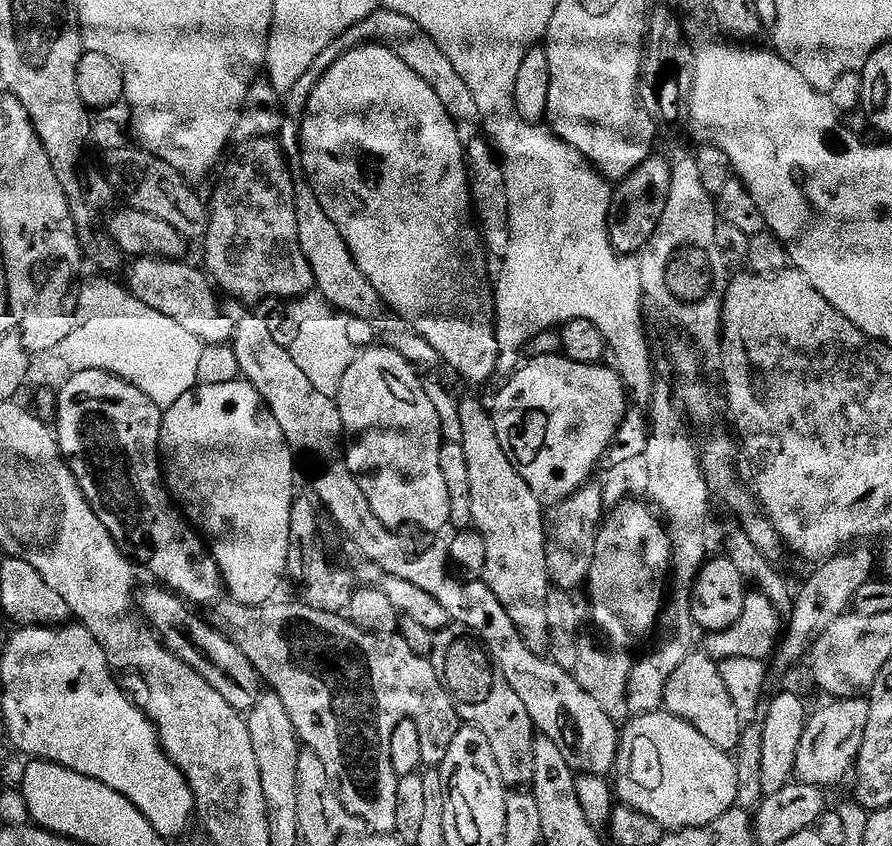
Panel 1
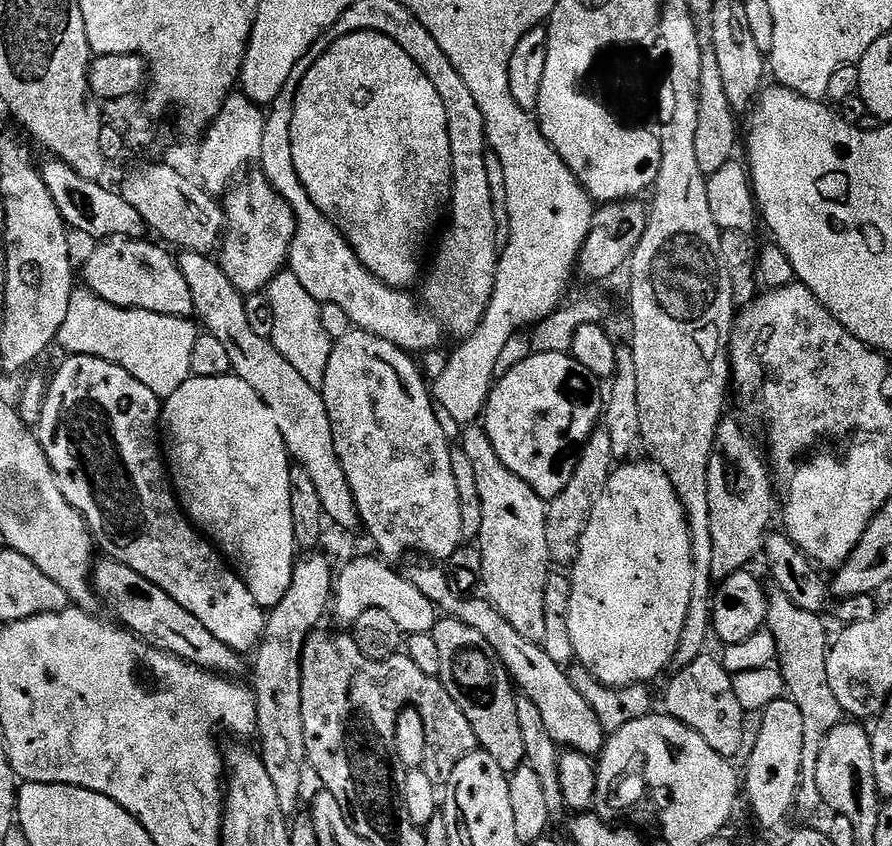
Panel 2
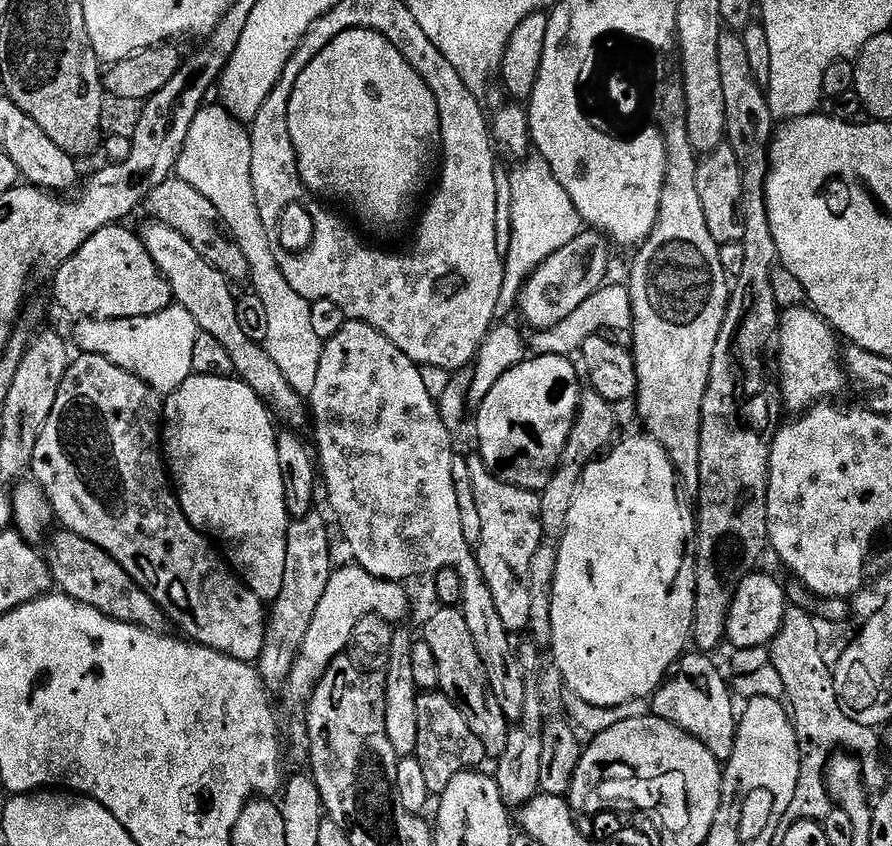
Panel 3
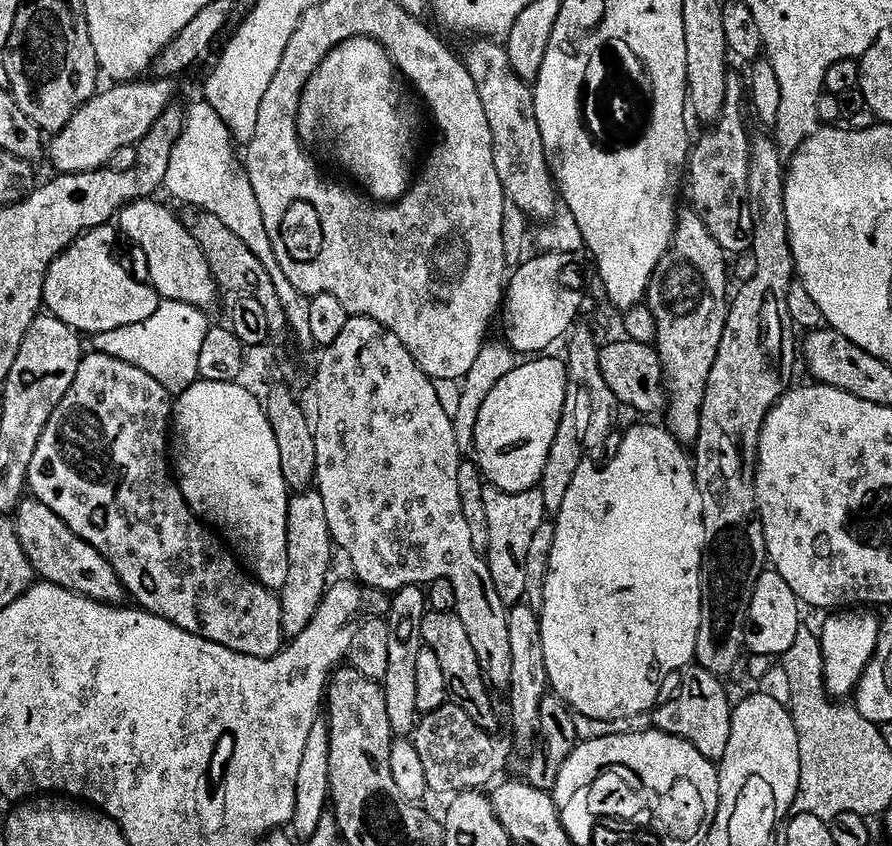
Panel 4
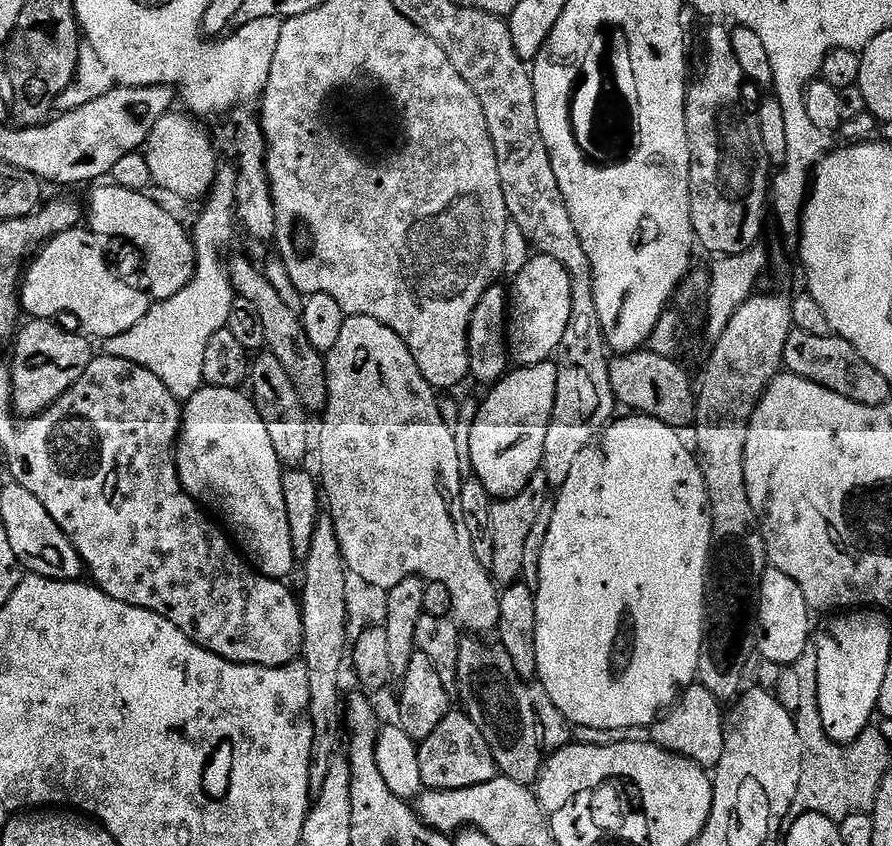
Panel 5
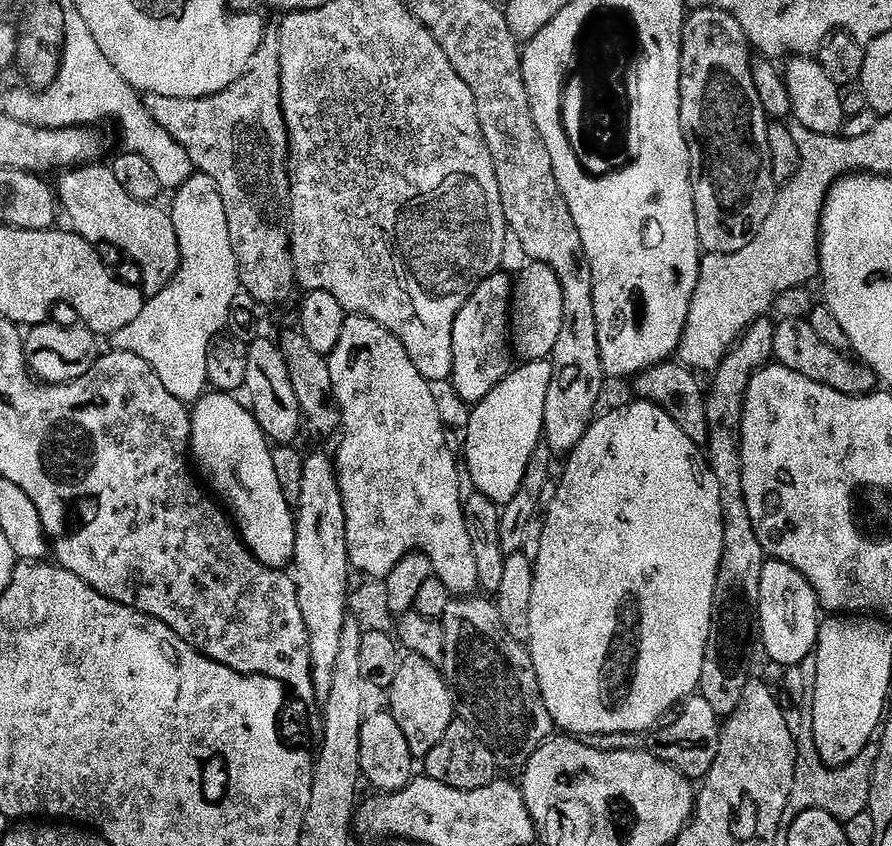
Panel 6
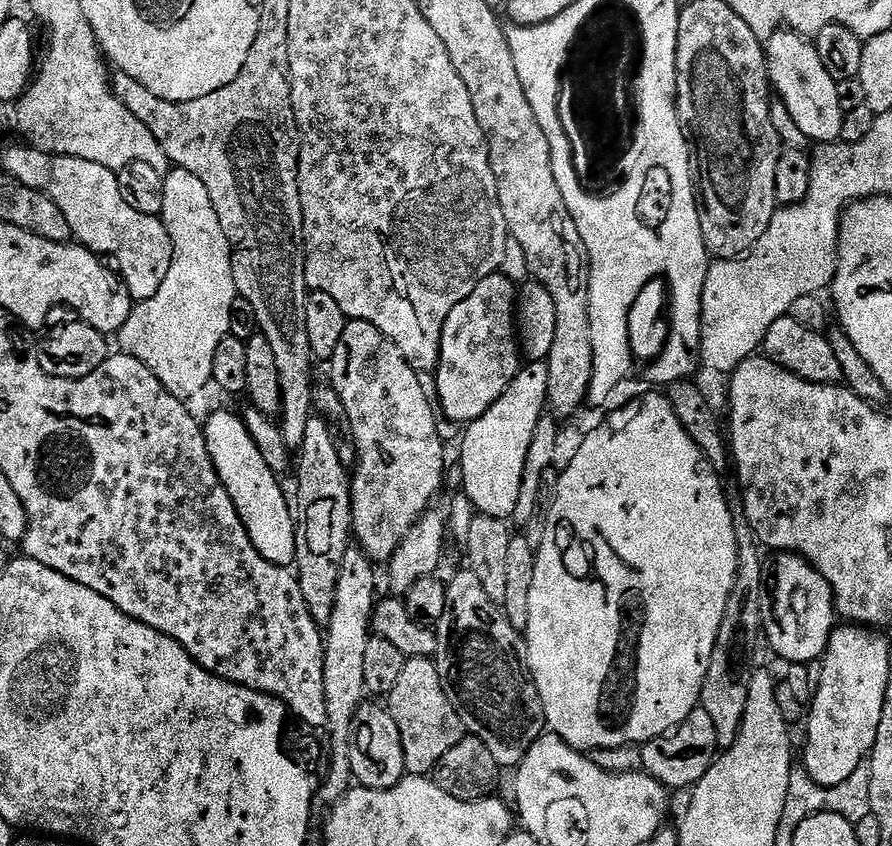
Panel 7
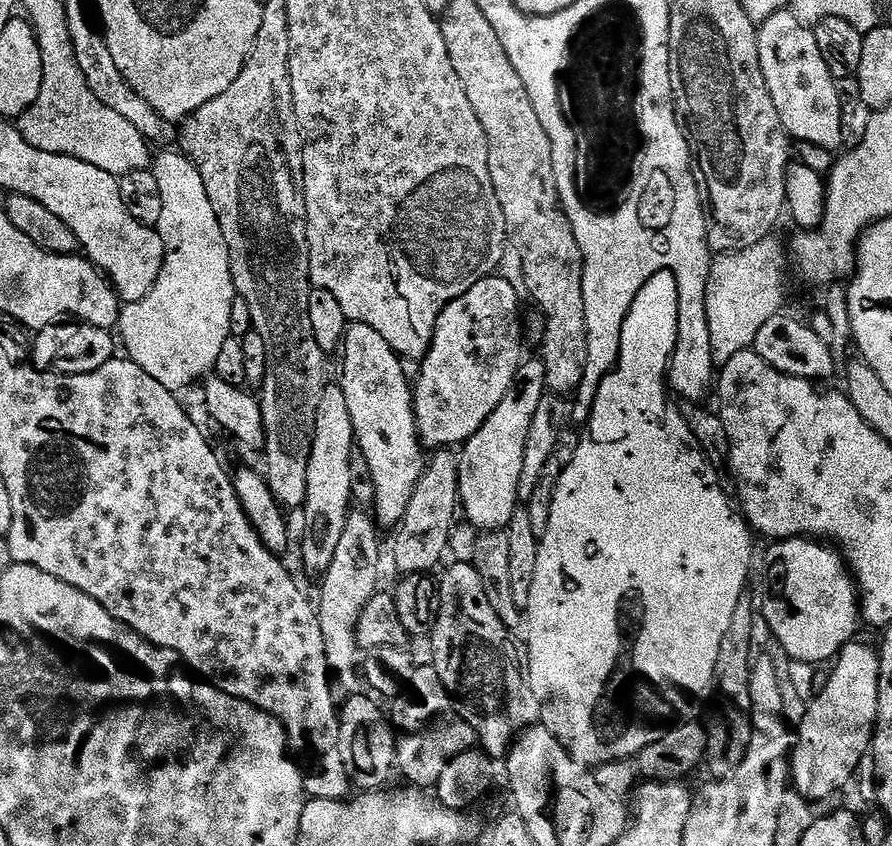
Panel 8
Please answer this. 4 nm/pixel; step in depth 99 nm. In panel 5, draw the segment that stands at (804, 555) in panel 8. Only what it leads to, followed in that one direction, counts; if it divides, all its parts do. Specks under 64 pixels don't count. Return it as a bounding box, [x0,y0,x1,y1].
[758,566,814,666]

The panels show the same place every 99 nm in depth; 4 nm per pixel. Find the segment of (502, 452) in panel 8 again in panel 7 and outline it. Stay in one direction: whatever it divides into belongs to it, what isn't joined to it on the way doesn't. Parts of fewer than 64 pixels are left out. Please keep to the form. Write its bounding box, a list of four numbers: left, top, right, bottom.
[460,362,550,520]

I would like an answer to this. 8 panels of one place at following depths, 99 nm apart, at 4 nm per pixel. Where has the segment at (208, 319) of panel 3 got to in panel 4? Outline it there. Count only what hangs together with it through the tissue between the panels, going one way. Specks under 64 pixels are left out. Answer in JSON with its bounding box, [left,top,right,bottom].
[118,198,218,310]

